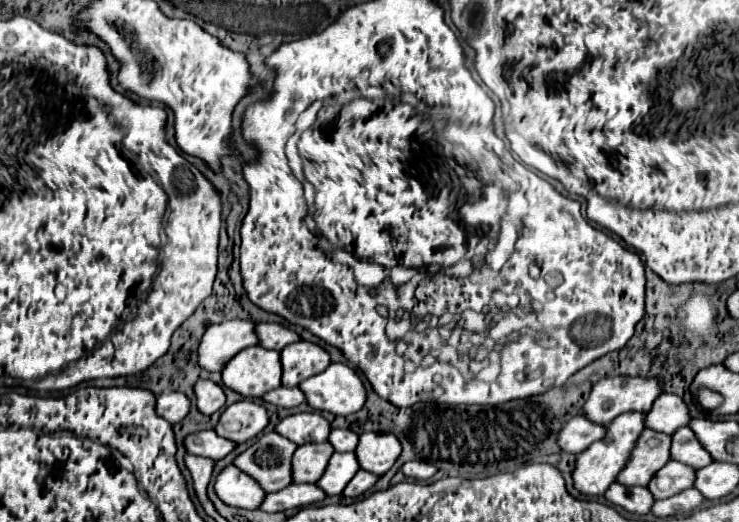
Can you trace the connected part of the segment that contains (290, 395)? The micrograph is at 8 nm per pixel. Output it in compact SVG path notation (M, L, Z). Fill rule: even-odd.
M279 386L277 390L267 392L267 396L263 400L269 404L275 404L275 406L281 406L281 408L293 408L293 406L299 406L301 402L305 402L305 394L299 388Z

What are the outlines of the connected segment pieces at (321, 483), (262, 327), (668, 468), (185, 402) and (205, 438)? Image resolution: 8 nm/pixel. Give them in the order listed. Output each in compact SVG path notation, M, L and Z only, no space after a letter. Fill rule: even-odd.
M335 452L321 476L321 480L317 480L317 486L327 494L327 496L337 496L343 492L345 484L355 476L355 472L359 470L359 462L355 458L353 452Z
M261 322L261 324L257 324L257 340L259 340L259 346L281 352L287 344L297 342L299 336L293 330L283 328L281 324L265 324L265 322Z
M671 460L669 464L665 464L665 468L661 468L657 472L657 476L653 476L653 480L647 484L647 488L655 500L663 500L673 494L679 494L685 488L691 488L693 480L695 480L693 468Z
M163 392L157 396L155 412L171 424L177 424L189 412L189 398L183 392Z
M201 430L201 432L187 434L185 440L183 440L183 444L185 444L187 454L211 458L211 460L225 458L237 446L235 442L217 436L213 430Z

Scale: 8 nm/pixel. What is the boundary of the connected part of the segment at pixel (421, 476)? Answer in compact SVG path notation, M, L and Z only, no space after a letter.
M407 462L403 464L401 472L407 476L407 478L415 478L415 480L427 480L431 478L437 468L433 468L431 464L425 464L425 462Z

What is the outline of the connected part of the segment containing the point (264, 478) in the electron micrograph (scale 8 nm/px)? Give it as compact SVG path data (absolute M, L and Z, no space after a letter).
M277 432L263 434L233 464L249 474L265 492L279 492L291 484L291 456L297 444Z

